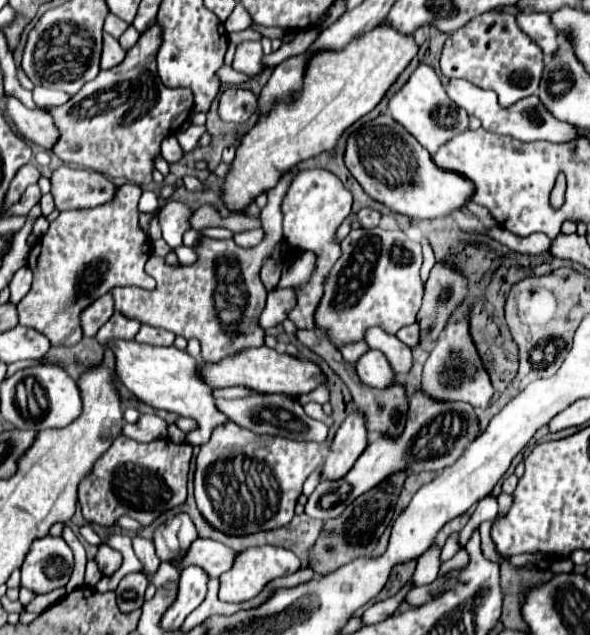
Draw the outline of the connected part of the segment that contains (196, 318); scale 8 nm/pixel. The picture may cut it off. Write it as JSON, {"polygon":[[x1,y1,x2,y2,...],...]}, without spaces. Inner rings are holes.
{"polygon":[[291,168,279,178,279,184,267,192,269,202,261,210,265,238,259,246,247,250,237,246,233,240,203,238,201,244,195,248,199,260,191,266,179,268,167,266,165,260,159,256,151,256,145,270,157,280,157,288,153,292,145,292,143,288,135,286,113,288,111,296,115,300,115,312,123,314,125,318,139,320,141,324,169,330,187,340,197,338,201,342,203,360,211,364,217,364,223,358,233,356,241,350,263,346,265,330,259,326,259,316,265,308,267,290,259,278,259,270,263,266,263,260,271,256,273,246,283,240,281,202,295,174,297,170]]}

